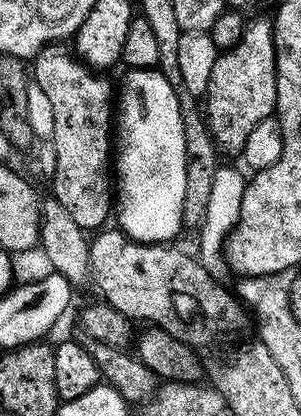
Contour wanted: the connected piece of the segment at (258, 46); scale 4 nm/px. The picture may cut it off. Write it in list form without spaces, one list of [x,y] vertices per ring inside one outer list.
[[[270,17],[251,18],[243,29],[240,42],[220,53],[209,75],[205,101],[207,127],[211,130],[216,147],[224,155],[242,155],[245,140],[249,140],[249,132],[253,132],[261,120],[272,117],[277,104],[275,27]]]

